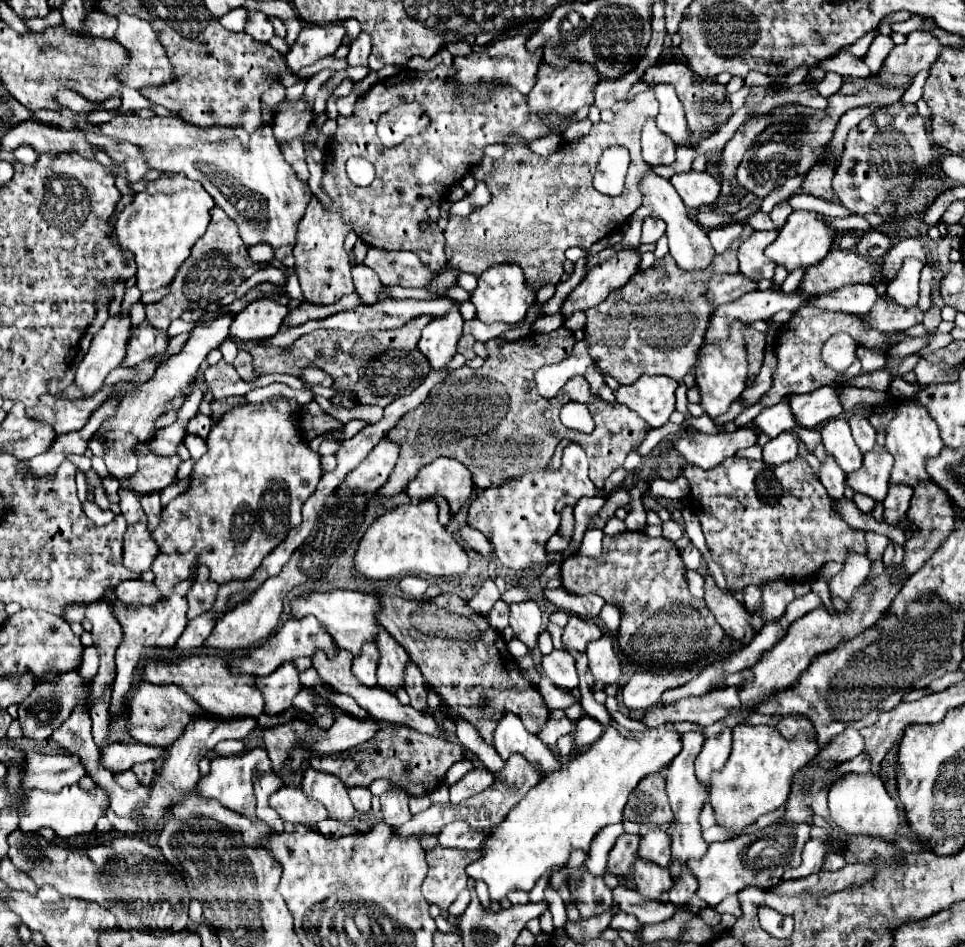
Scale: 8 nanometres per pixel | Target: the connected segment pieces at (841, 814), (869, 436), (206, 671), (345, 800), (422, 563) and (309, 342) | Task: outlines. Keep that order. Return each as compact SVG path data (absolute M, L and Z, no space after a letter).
M847 773L829 791L829 811L835 823L847 835L871 835L871 837L893 837L899 827L897 803L887 793L883 781L873 773Z
M857 411L851 419L849 419L849 425L851 425L851 431L853 431L853 437L855 437L855 443L859 445L859 451L861 453L867 453L875 447L875 429L871 427L871 423L865 419L865 413L863 411Z
M183 657L175 665L161 665L161 663L149 663L143 673L145 681L151 683L161 683L169 681L187 691L207 713L213 713L223 719L241 719L241 717L251 717L257 721L259 727L275 727L279 723L289 723L291 719L299 717L299 711L295 707L283 711L281 715L267 715L265 713L265 701L261 691L255 685L255 679L249 675L233 675L229 671L229 665L223 663L219 657Z
M309 767L305 771L301 789L309 799L315 799L325 805L329 819L349 821L355 813L351 799L347 795L347 787L335 775L321 773L321 771L315 771Z
M433 499L399 505L377 517L363 533L355 557L355 571L369 579L389 579L395 575L463 575L469 567L465 549L437 521Z
M421 315L421 317L415 317L413 321L405 323L403 327L399 329L391 329L391 331L361 331L361 333L347 333L347 331L341 331L341 329L317 329L309 335L303 335L295 341L295 345L287 351L281 351L281 353L287 353L287 355L279 355L279 363L277 363L277 371L279 373L289 373L289 375L297 375L301 373L303 367L309 367L309 365L315 365L319 369L323 369L325 373L329 373L333 377L333 385L331 389L335 391L335 407L343 407L343 399L345 399L345 393L353 393L355 389L355 383L365 367L365 363L373 361L375 355L381 355L383 351L387 349L401 349L401 347L409 347L409 351L417 349L417 343L419 343L419 337L421 337L421 329L431 321L433 317L429 315Z

